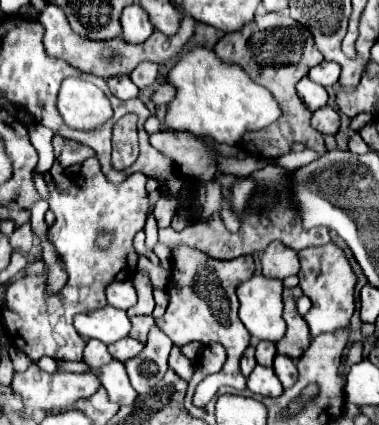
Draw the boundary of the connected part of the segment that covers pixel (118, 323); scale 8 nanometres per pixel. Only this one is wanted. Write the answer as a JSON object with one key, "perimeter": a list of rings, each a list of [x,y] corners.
{"perimeter":[[[104,306],[92,312],[76,314],[74,328],[82,338],[96,338],[104,344],[112,344],[120,338],[126,338],[130,332],[130,320],[124,310]]]}

